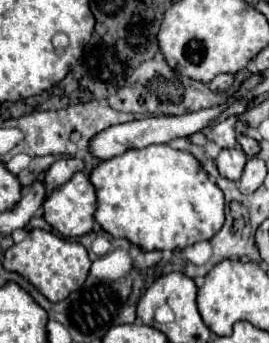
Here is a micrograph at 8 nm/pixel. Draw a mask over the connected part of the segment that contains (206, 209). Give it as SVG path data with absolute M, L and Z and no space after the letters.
M152 144L146 148L132 148L120 156L100 162L90 172L90 182L96 188L94 220L104 232L114 238L126 238L144 252L150 250L184 250L196 242L210 240L224 224L224 194L208 180L198 160L184 150L174 150L168 144Z

